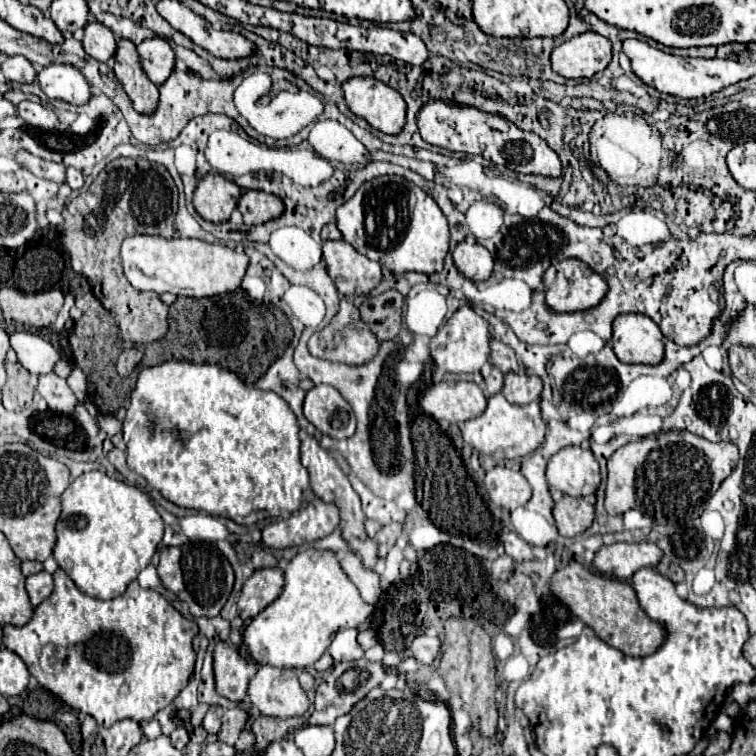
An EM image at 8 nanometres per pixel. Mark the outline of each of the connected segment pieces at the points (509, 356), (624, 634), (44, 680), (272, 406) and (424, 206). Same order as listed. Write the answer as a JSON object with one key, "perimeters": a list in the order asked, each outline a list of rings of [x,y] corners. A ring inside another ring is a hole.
{"perimeters":[[[[490,340],[490,362],[502,370],[504,374],[508,372],[518,372],[518,360],[516,360],[516,354],[510,346],[498,342],[498,340]]],[[[570,562],[552,574],[548,588],[576,618],[590,626],[598,638],[628,656],[648,656],[658,650],[664,640],[664,628],[646,616],[628,582],[606,578],[598,572],[590,572],[578,562]]],[[[58,568],[54,572],[52,594],[38,608],[34,608],[30,622],[20,628],[4,626],[4,646],[26,662],[30,674],[42,688],[56,694],[76,712],[94,716],[98,726],[110,728],[114,722],[124,718],[134,718],[136,722],[150,720],[158,710],[166,708],[178,696],[178,692],[188,684],[188,678],[194,670],[196,654],[192,648],[192,638],[196,634],[198,626],[194,620],[186,620],[158,592],[142,590],[136,580],[126,588],[122,596],[114,600],[98,600],[80,592],[68,574]],[[48,644],[66,650],[66,654],[58,654],[58,658],[52,660],[52,664],[60,662],[58,672],[46,672],[40,666],[40,654]]],[[[164,362],[152,368],[144,368],[138,376],[138,384],[130,396],[130,406],[124,420],[124,442],[126,442],[126,454],[128,454],[128,466],[146,478],[146,482],[156,488],[166,500],[182,506],[182,508],[194,508],[208,512],[212,516],[230,518],[236,524],[253,525],[264,518],[278,518],[288,516],[294,510],[300,508],[302,494],[308,488],[308,470],[300,464],[300,438],[298,438],[298,422],[290,406],[274,392],[258,390],[254,385],[244,384],[234,372],[224,370],[216,364],[190,364],[190,362]]],[[[380,176],[362,184],[358,192],[336,210],[336,224],[344,242],[394,274],[440,272],[448,254],[450,234],[446,216],[426,192],[400,176]]]]}

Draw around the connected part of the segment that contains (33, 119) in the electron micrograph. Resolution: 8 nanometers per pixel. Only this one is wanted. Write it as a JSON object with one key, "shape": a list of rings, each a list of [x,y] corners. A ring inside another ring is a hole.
{"shape":[[[20,102],[18,104],[18,116],[30,124],[30,126],[36,126],[36,128],[42,128],[42,130],[54,130],[56,124],[58,124],[58,118],[54,114],[54,110],[50,108],[44,108],[42,104],[38,102]]]}

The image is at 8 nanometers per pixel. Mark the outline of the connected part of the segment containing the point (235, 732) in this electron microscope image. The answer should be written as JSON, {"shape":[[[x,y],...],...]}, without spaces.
{"shape":[[[242,702],[236,704],[234,708],[226,710],[224,716],[222,716],[222,728],[220,728],[220,732],[218,732],[218,740],[226,742],[226,744],[234,744],[234,742],[238,740],[240,732],[244,730],[248,718],[250,718],[250,714],[248,714],[248,710],[242,706]]]}

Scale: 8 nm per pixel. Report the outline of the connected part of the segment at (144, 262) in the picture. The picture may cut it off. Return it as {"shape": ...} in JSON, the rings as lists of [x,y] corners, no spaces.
{"shape":[[[146,234],[128,236],[122,242],[122,266],[128,282],[136,290],[152,290],[158,294],[172,292],[176,296],[194,298],[232,292],[240,286],[248,268],[248,256],[244,252],[236,252],[222,244],[188,239],[191,238],[182,238],[178,234],[172,240]]]}

